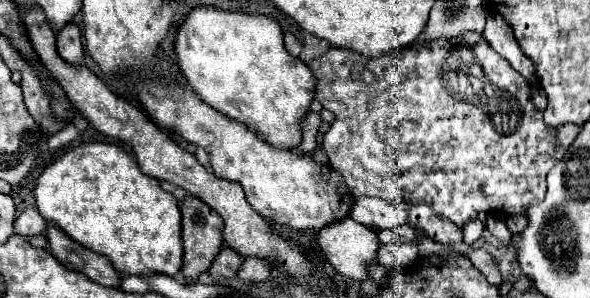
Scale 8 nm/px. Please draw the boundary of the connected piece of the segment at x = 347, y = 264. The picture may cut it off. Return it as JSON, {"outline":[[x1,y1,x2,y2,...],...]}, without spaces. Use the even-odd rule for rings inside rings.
{"outline":[[345,217,337,223,331,223,323,229,317,231,317,243,323,249,325,257,329,263,345,277,355,279,355,281,365,281,369,279,369,265,377,263,377,249,379,249,379,239,377,233,371,227,365,227,351,217]]}

